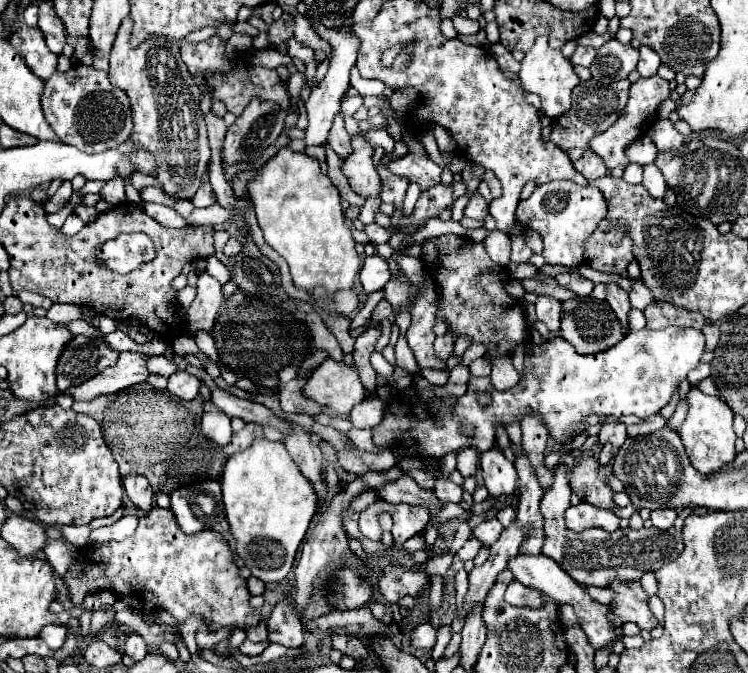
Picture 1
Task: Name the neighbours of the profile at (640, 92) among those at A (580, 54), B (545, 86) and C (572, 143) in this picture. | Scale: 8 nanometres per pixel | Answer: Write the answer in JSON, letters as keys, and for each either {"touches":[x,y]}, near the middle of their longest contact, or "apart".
{"A":"apart","B":"apart","C":{"touches":[614,122]}}

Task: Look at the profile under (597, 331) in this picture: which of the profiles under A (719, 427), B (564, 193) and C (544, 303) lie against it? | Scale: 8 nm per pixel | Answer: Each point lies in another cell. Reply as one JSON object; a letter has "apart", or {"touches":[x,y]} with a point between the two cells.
{"A":"apart","B":"apart","C":{"touches":[560,317]}}

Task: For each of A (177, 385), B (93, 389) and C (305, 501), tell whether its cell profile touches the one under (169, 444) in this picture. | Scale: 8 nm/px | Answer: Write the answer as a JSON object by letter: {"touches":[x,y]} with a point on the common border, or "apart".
{"A":{"touches":[187,399]},"B":{"touches":[110,393]},"C":{"touches":[223,468]}}

